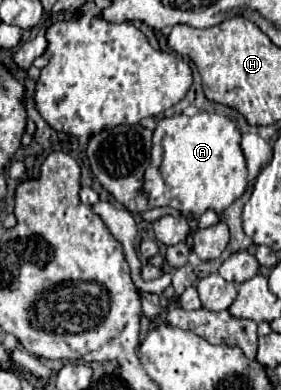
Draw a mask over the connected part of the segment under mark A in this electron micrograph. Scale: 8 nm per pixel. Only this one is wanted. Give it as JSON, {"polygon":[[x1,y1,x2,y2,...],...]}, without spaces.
{"polygon":[[199,112,195,116,161,118,153,132,151,164,145,170,149,204,171,206,183,216,199,218,207,208,217,214,237,200,247,186,247,168,237,126,221,114]]}

